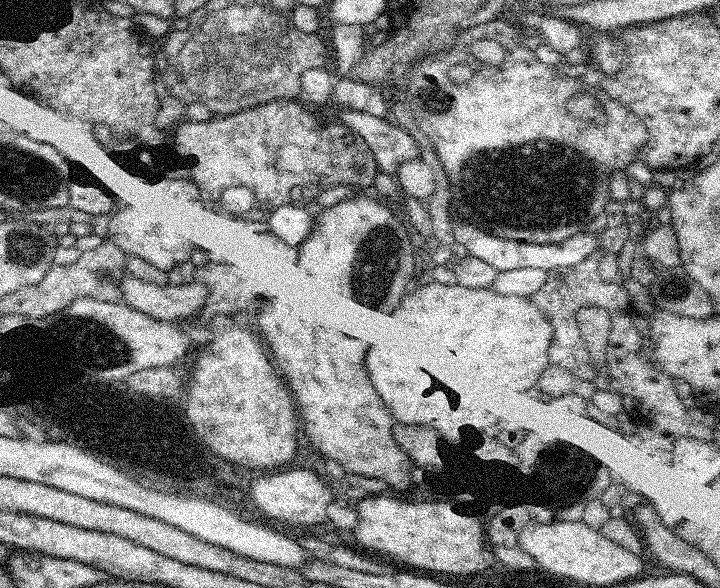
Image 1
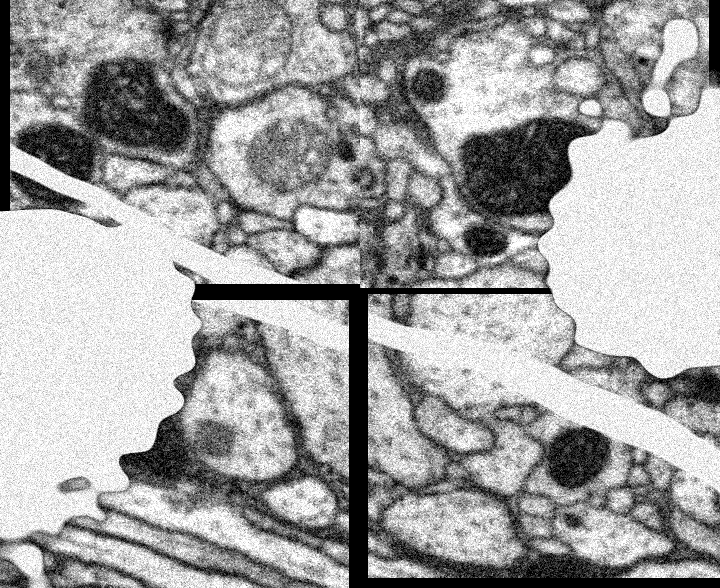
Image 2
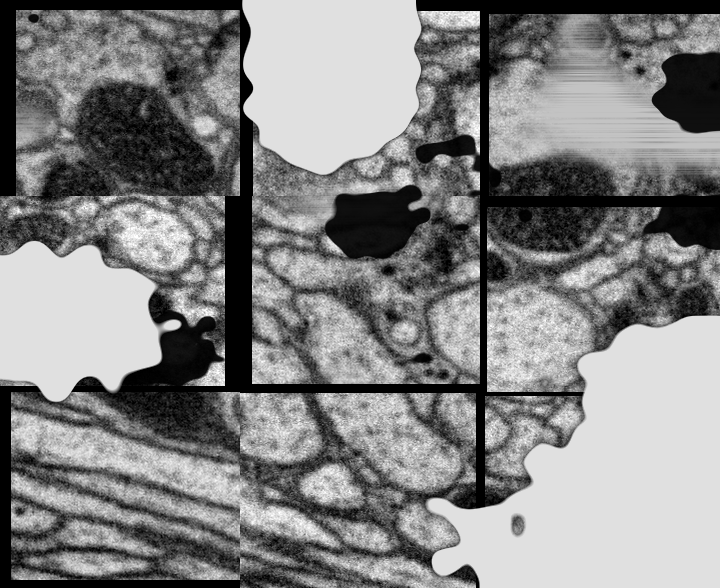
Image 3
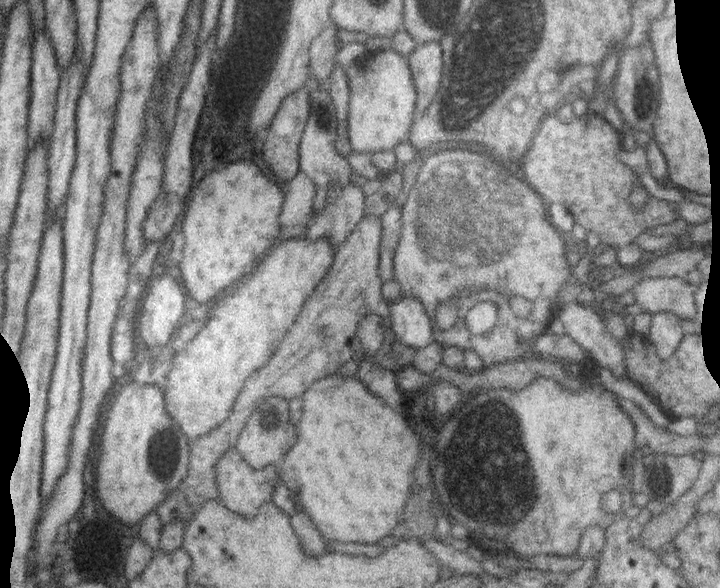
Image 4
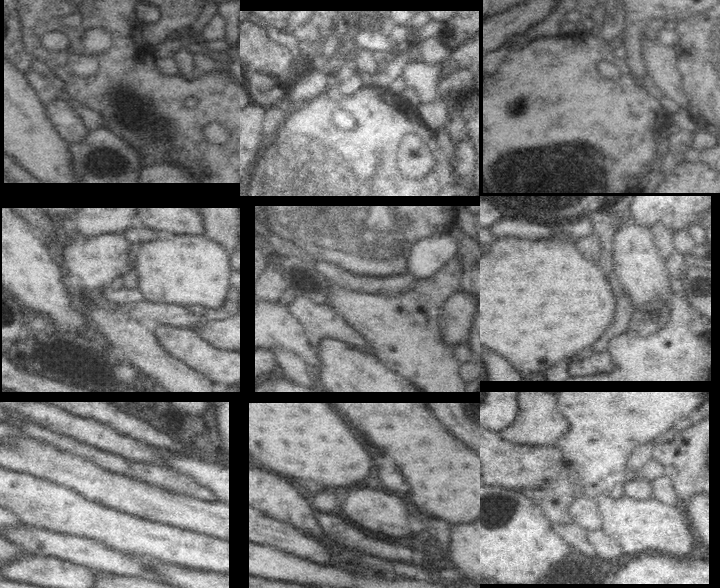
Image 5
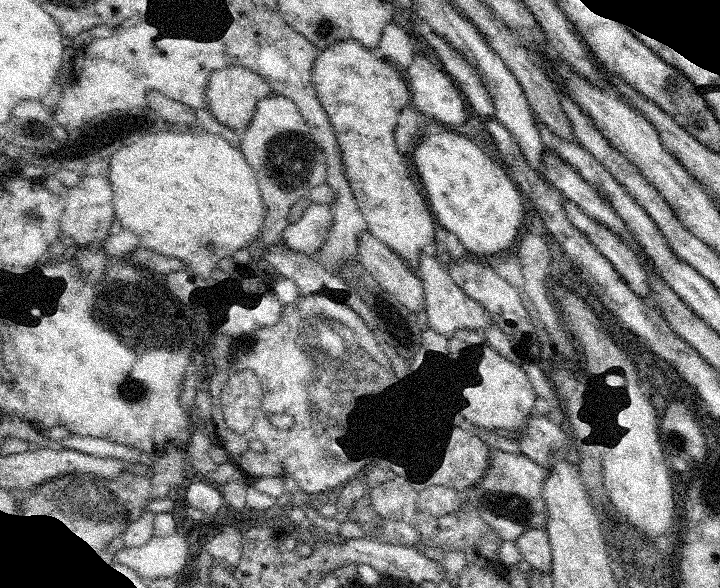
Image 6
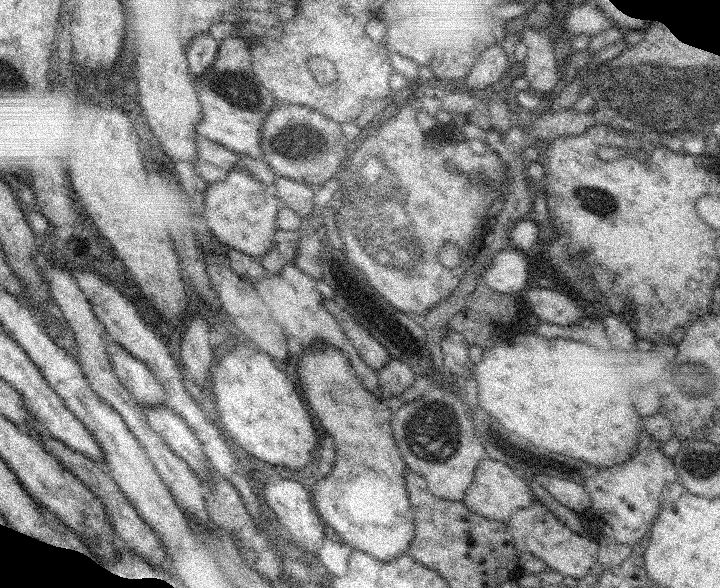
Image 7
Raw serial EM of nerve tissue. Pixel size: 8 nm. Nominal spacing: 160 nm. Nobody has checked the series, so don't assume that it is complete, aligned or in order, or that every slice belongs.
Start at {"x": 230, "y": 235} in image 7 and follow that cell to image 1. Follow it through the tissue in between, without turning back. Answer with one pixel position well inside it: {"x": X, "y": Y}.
{"x": 158, "y": 231}

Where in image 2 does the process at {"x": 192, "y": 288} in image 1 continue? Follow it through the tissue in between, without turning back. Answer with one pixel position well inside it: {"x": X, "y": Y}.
{"x": 207, "y": 312}

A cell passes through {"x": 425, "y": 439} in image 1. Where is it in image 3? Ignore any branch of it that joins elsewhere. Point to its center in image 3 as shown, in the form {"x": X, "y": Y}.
{"x": 458, "y": 415}

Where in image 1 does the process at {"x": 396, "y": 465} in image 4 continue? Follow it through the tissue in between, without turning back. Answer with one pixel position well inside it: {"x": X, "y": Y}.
{"x": 473, "y": 349}

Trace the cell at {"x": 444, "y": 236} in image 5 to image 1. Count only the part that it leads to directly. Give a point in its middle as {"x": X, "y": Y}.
{"x": 292, "y": 224}

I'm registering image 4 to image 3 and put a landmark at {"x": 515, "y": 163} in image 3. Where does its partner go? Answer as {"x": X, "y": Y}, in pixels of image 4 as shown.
{"x": 522, "y": 421}

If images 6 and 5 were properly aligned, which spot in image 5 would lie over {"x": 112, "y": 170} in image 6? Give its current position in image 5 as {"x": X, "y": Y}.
{"x": 627, "y": 282}

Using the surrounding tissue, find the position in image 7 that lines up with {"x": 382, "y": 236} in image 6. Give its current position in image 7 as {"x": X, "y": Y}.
{"x": 337, "y": 352}

